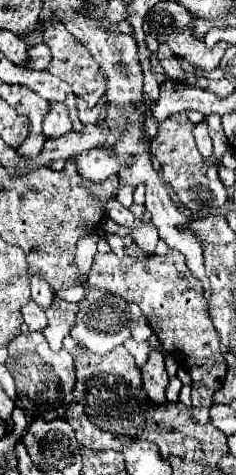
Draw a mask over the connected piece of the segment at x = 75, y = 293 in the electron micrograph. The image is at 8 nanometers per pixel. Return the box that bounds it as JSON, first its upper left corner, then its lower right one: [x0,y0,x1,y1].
[55,286,86,303]

